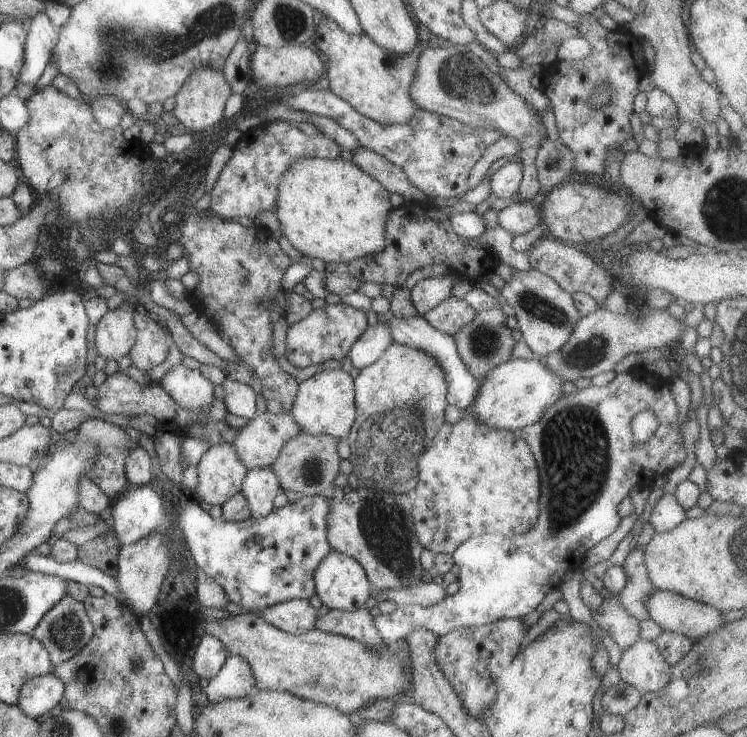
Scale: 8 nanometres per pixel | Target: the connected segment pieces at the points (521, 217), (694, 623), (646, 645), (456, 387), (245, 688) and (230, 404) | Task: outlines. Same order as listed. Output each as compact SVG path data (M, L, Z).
M539 198L523 201L515 199L507 208L503 208L503 210L498 212L498 226L501 226L501 228L514 236L528 232L542 220L538 200Z
M655 589L644 600L649 619L662 631L673 631L694 640L726 622L712 606L688 599L673 591Z
M638 639L620 650L615 668L621 681L643 693L658 691L670 681L671 665L659 654L653 641Z
M388 311L385 314L379 315L378 320L383 320L383 322L389 326L389 332L391 332L393 343L401 344L401 346L411 348L411 350L421 350L421 352L425 352L425 354L429 354L429 356L435 358L437 366L441 366L443 380L445 380L446 404L453 405L464 412L469 404L473 404L473 398L477 398L477 390L479 390L482 380L473 378L473 374L465 368L463 362L461 362L457 355L453 337L437 332L437 330L429 326L421 316L395 318L395 316L392 316Z
M229 653L220 671L208 680L203 693L210 703L218 703L223 699L240 699L254 689L251 666L243 658Z
M227 377L220 386L223 388L223 405L229 413L245 419L256 416L256 395L250 386L229 380Z

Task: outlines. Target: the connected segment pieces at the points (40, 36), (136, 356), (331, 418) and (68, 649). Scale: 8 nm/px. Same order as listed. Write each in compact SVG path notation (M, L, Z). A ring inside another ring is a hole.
M44 11L37 12L26 27L27 38L25 38L24 60L23 64L21 64L21 69L19 70L19 76L17 76L16 84L21 83L24 85L33 86L36 84L36 81L41 76L46 64L51 59L51 50L57 41L58 30L49 22L49 19Z
M141 310L133 314L132 324L135 328L135 341L127 356L137 369L149 371L167 357L169 336L155 318L149 318Z
M324 368L299 383L289 414L293 416L299 433L331 436L345 441L355 418L353 396L353 380L348 373L340 368Z
M64 597L57 600L48 612L37 622L37 626L31 630L29 634L31 638L35 638L37 642L41 642L41 646L47 650L51 671L57 666L61 666L63 662L70 660L91 638L92 628L83 604L77 603L73 598Z

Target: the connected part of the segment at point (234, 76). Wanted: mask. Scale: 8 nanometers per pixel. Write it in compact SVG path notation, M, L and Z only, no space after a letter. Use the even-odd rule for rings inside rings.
M241 32L231 52L227 54L221 70L231 93L240 94L251 81L248 56L250 54Z

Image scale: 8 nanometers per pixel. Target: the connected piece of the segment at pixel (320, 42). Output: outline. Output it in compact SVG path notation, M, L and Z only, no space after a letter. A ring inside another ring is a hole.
M321 15L314 26L314 38L310 42L320 55L326 57L326 77L328 88L335 96L342 98L350 104L359 114L374 120L382 125L393 123L401 124L417 110L421 109L409 98L408 88L412 81L416 60L420 55L421 48L413 47L406 55L398 55L389 49L377 46L369 35L365 33L349 34L341 30L330 18Z

